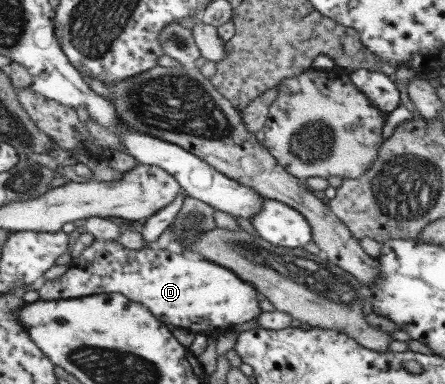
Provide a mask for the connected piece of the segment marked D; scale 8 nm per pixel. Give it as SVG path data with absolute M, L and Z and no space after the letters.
M95 239L82 252L78 260L70 265L59 278L41 281L37 287L40 300L58 300L86 297L94 294L122 295L130 301L141 303L156 316L163 324L172 323L176 327L190 327L190 325L208 325L212 329L231 327L246 323L258 317L264 307L256 300L257 291L247 281L242 281L230 269L218 265L210 260L187 259L182 254L172 251L148 247L134 251L114 240Z

